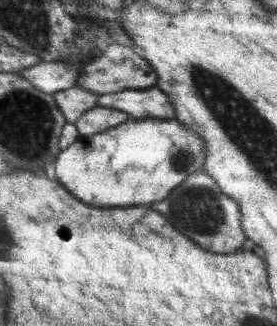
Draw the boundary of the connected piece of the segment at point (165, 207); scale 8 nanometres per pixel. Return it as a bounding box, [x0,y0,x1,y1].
[149,171,247,254]

